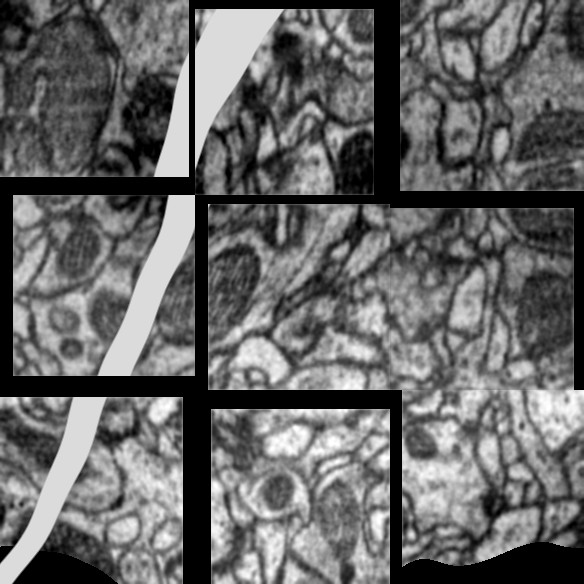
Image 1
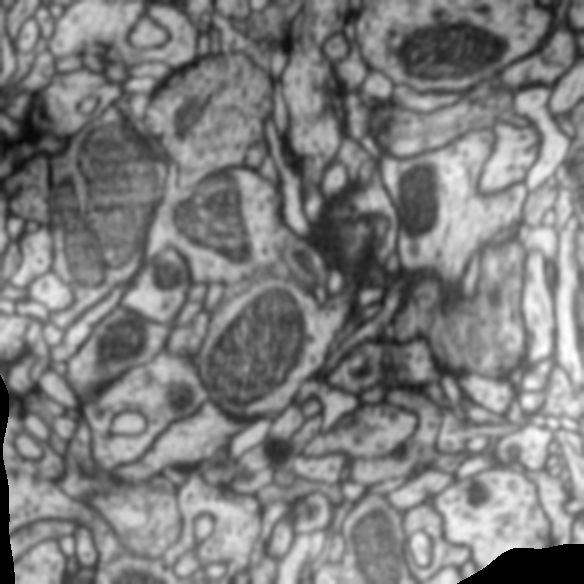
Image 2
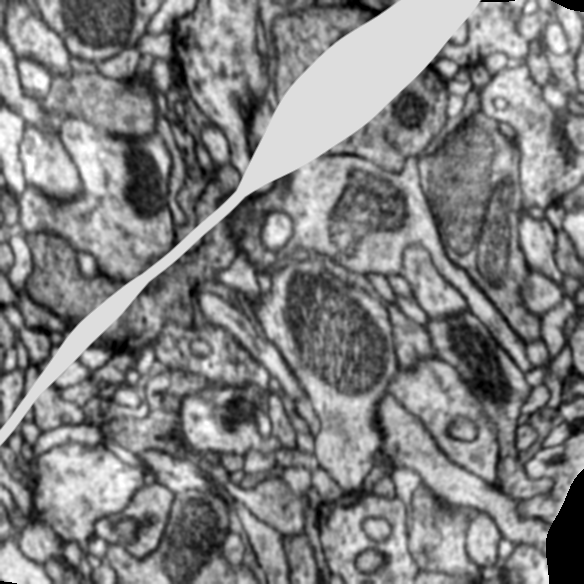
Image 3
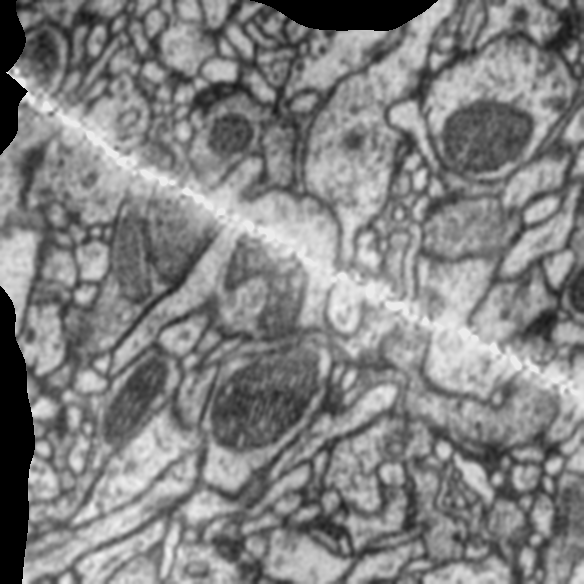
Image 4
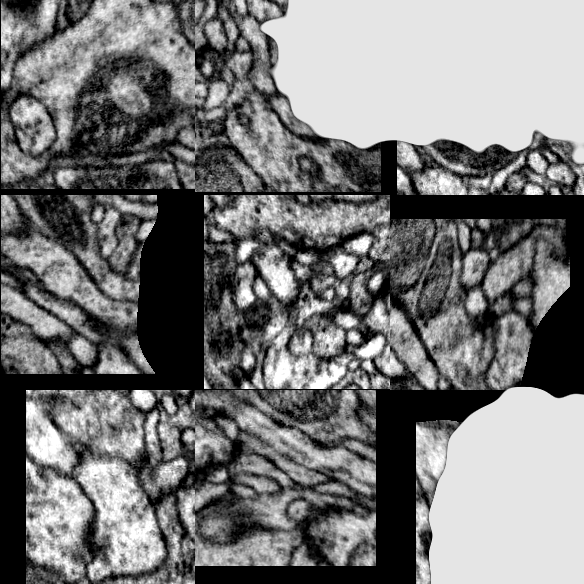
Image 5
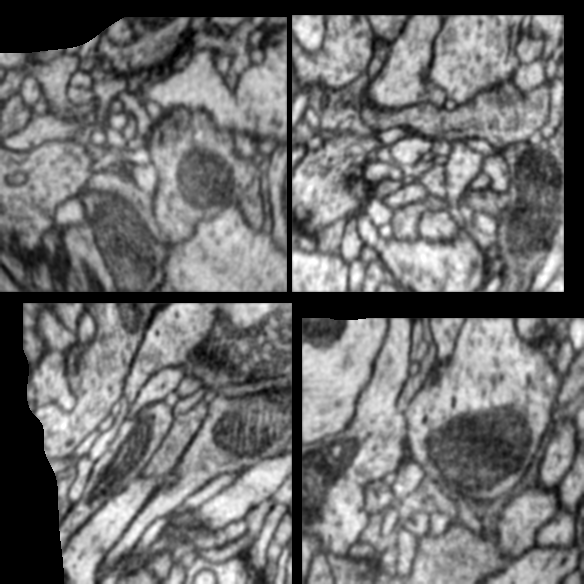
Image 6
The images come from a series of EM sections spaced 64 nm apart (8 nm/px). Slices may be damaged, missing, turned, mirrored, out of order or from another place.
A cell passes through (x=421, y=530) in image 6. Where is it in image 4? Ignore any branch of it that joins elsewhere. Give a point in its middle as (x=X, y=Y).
(x=420, y=212)

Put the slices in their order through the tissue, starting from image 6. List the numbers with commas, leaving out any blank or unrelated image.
6, 5, 4, 3, 2, 1

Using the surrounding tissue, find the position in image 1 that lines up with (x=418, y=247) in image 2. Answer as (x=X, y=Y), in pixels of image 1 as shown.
(x=379, y=216)

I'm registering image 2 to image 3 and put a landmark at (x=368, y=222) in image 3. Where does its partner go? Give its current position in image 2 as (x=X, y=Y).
(x=214, y=236)

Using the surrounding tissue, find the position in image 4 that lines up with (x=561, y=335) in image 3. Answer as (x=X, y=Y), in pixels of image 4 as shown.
(x=79, y=338)

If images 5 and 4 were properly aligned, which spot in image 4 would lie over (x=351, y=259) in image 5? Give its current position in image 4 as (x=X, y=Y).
(x=441, y=459)

